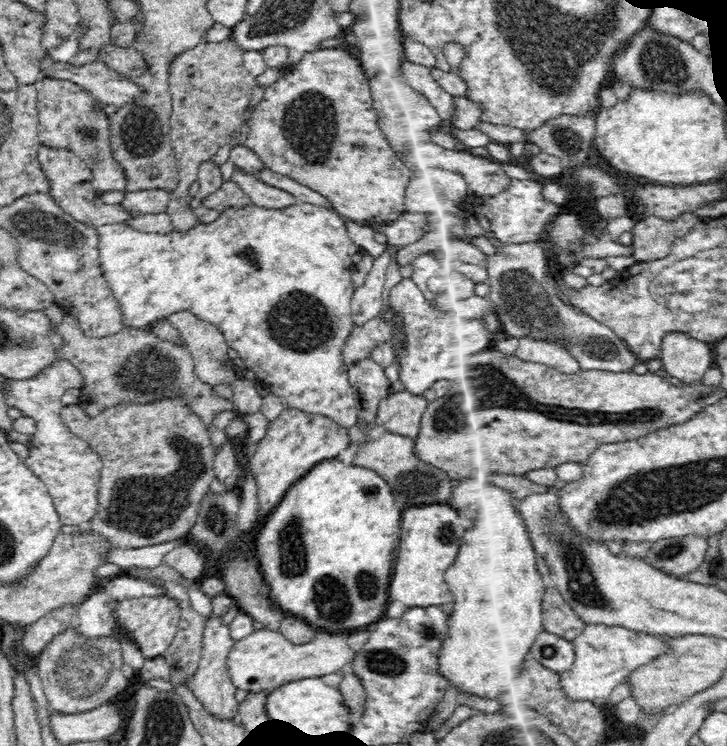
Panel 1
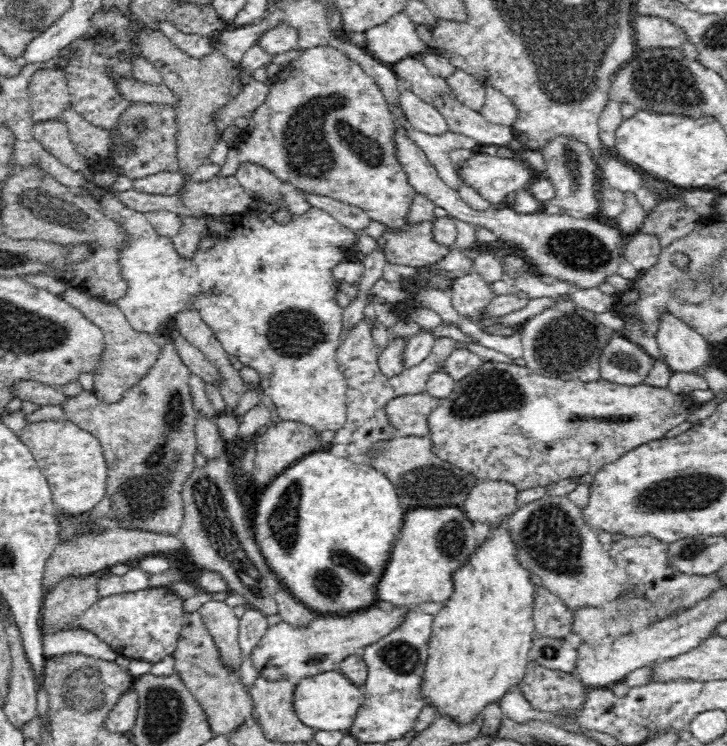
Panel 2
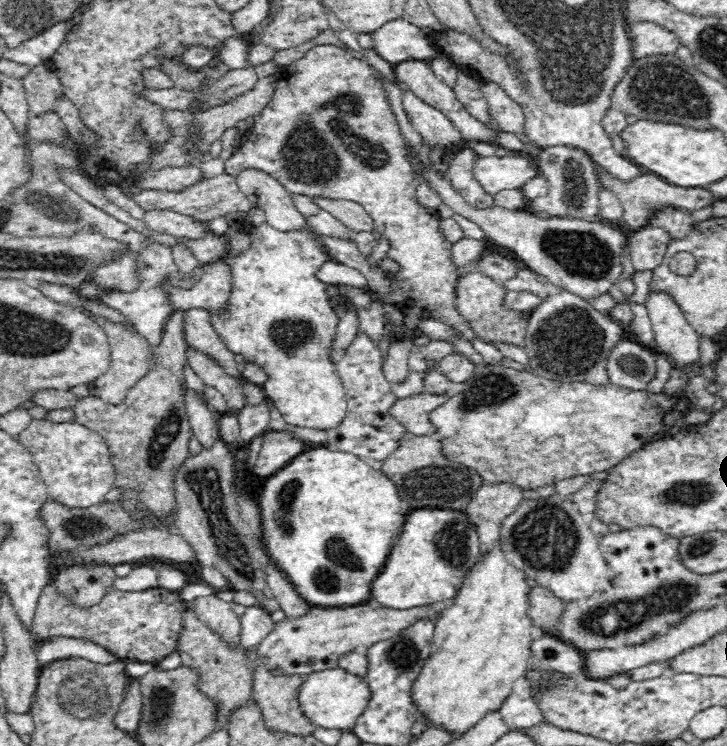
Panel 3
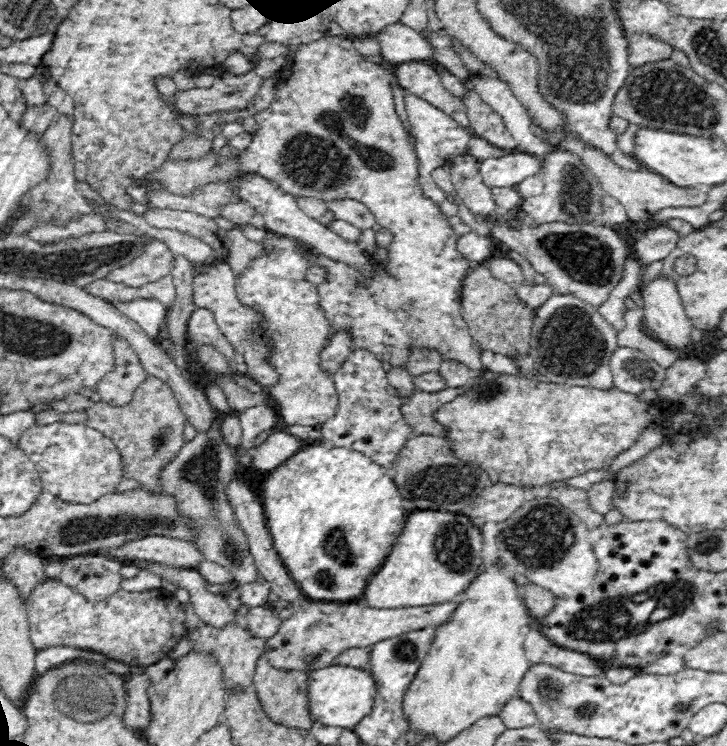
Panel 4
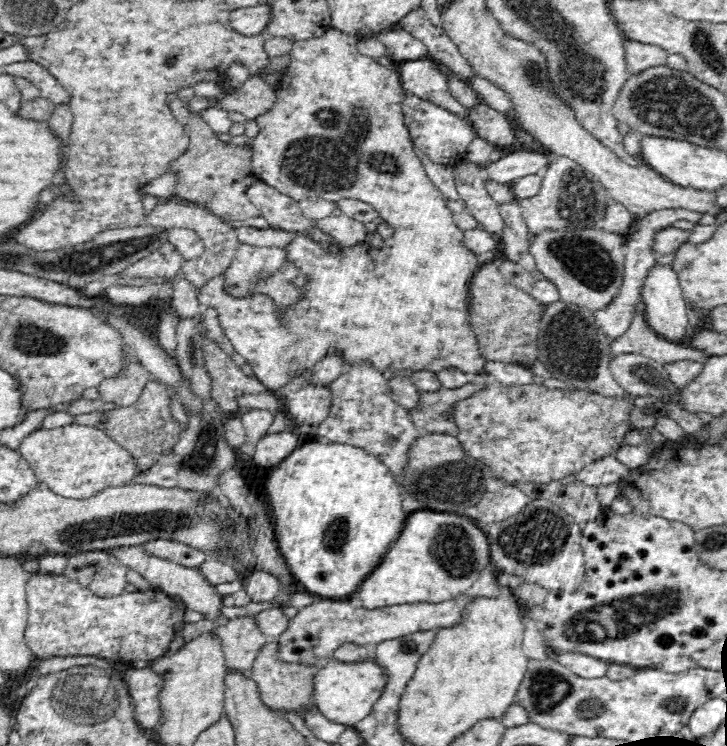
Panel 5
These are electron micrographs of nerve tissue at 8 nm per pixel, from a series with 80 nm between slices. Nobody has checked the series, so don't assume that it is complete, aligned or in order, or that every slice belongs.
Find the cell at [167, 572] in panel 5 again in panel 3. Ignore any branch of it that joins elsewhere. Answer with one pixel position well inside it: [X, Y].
[218, 615]

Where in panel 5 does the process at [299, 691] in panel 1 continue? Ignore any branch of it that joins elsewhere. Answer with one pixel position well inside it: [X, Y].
[345, 694]

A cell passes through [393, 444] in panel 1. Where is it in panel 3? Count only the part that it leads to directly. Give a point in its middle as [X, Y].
[428, 480]

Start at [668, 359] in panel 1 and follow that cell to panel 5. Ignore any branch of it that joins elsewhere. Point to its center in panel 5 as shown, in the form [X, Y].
[665, 307]

